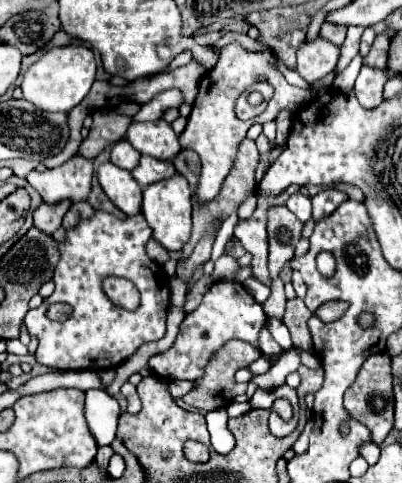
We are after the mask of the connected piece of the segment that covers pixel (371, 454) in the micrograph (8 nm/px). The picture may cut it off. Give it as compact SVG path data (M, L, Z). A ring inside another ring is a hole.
M363 444L361 448L361 456L369 462L369 464L375 464L379 460L379 446L377 444Z

